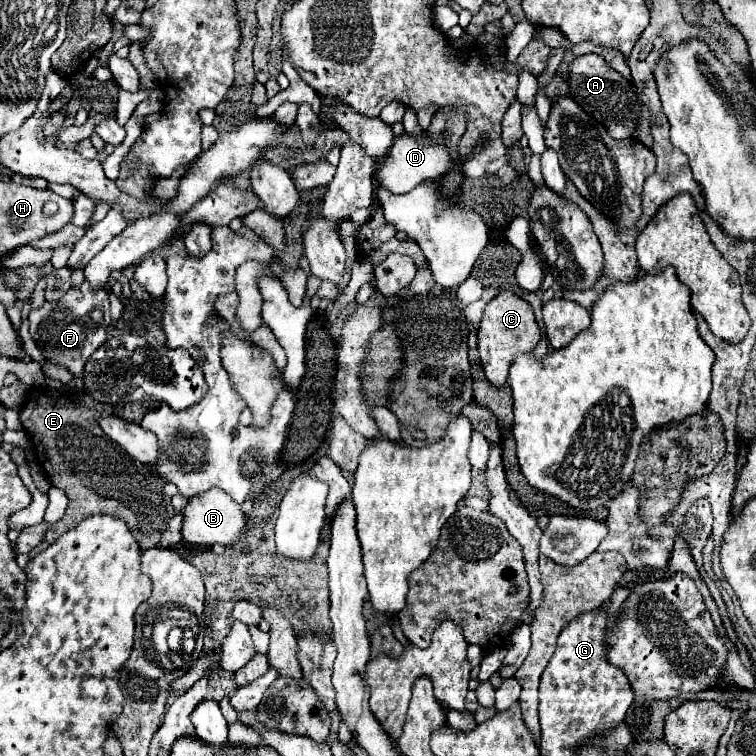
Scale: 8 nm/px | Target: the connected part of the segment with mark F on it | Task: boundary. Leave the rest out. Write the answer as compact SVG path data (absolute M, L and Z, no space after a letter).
M89 284L71 286L57 302L45 302L41 308L29 312L31 338L43 356L51 362L63 364L71 374L81 376L89 356L107 340L107 326L111 324L107 290L93 292Z

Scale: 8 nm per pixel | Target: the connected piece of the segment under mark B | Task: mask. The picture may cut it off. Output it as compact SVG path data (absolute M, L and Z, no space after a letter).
M207 490L195 498L189 498L189 502L181 510L183 514L183 526L181 536L189 544L223 544L223 546L235 546L245 530L245 512L233 498L229 498L223 490Z

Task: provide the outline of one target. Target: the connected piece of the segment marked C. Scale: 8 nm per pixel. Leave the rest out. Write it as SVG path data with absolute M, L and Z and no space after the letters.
M501 290L483 310L477 338L479 338L479 356L481 356L481 366L483 366L485 376L489 378L491 384L503 386L507 382L513 354L531 352L541 340L541 332L535 322L531 304L511 290Z

